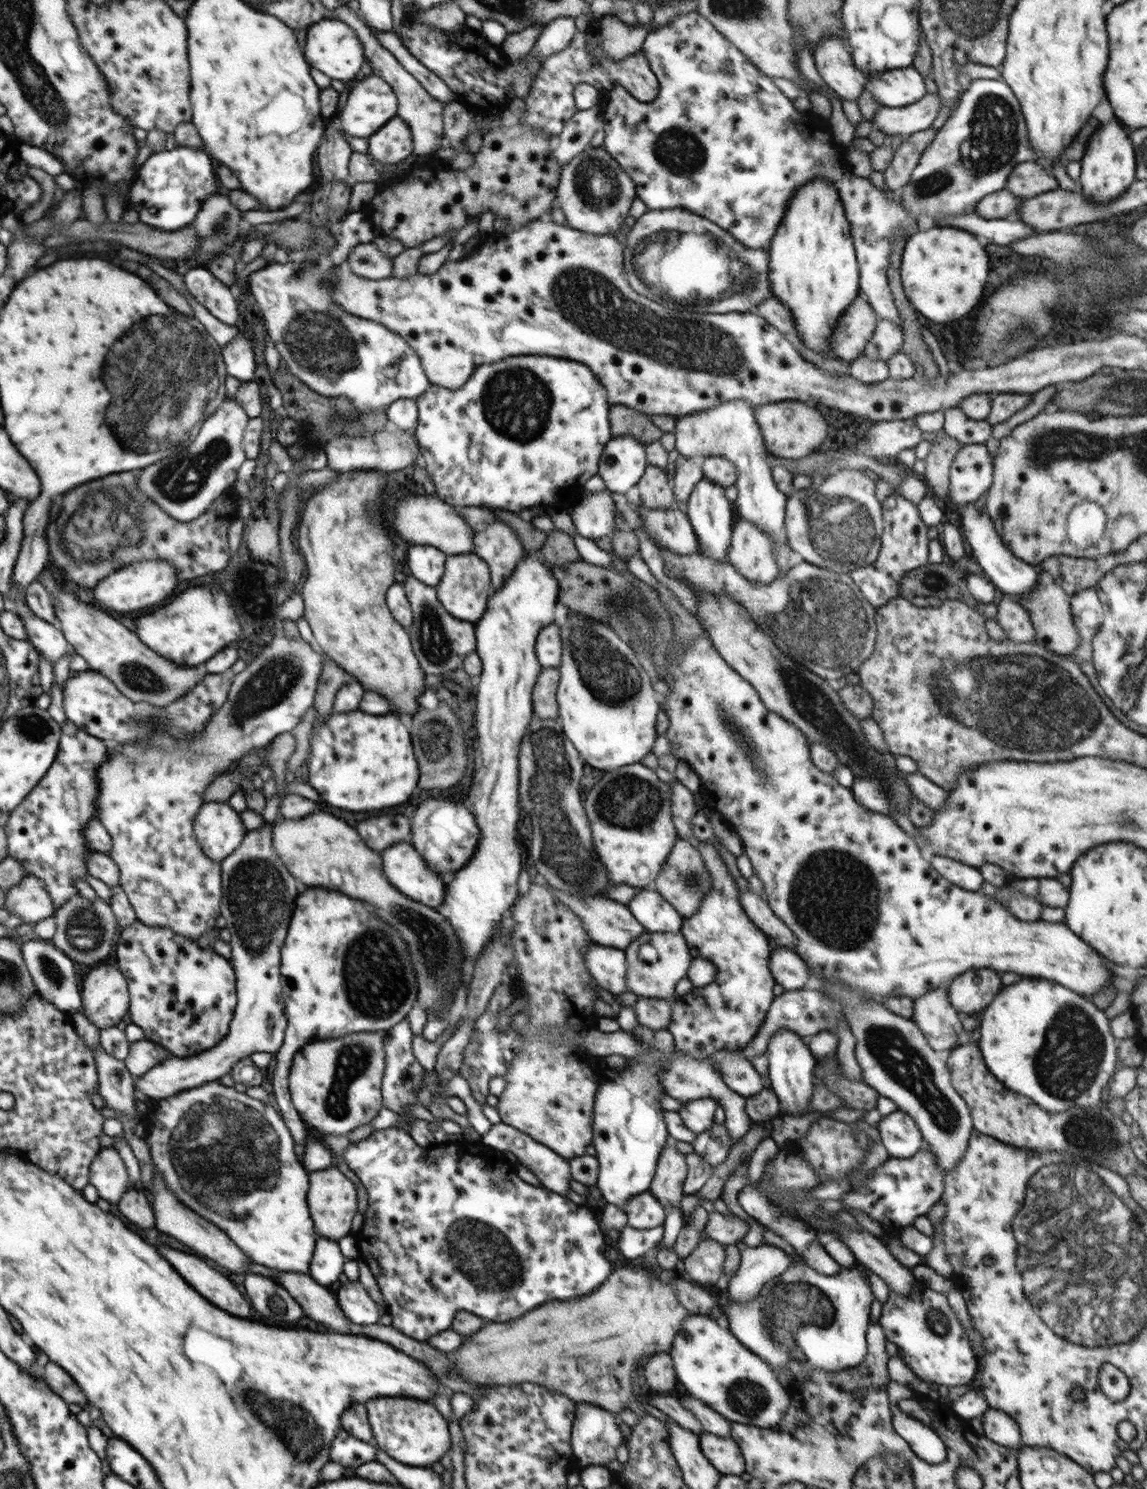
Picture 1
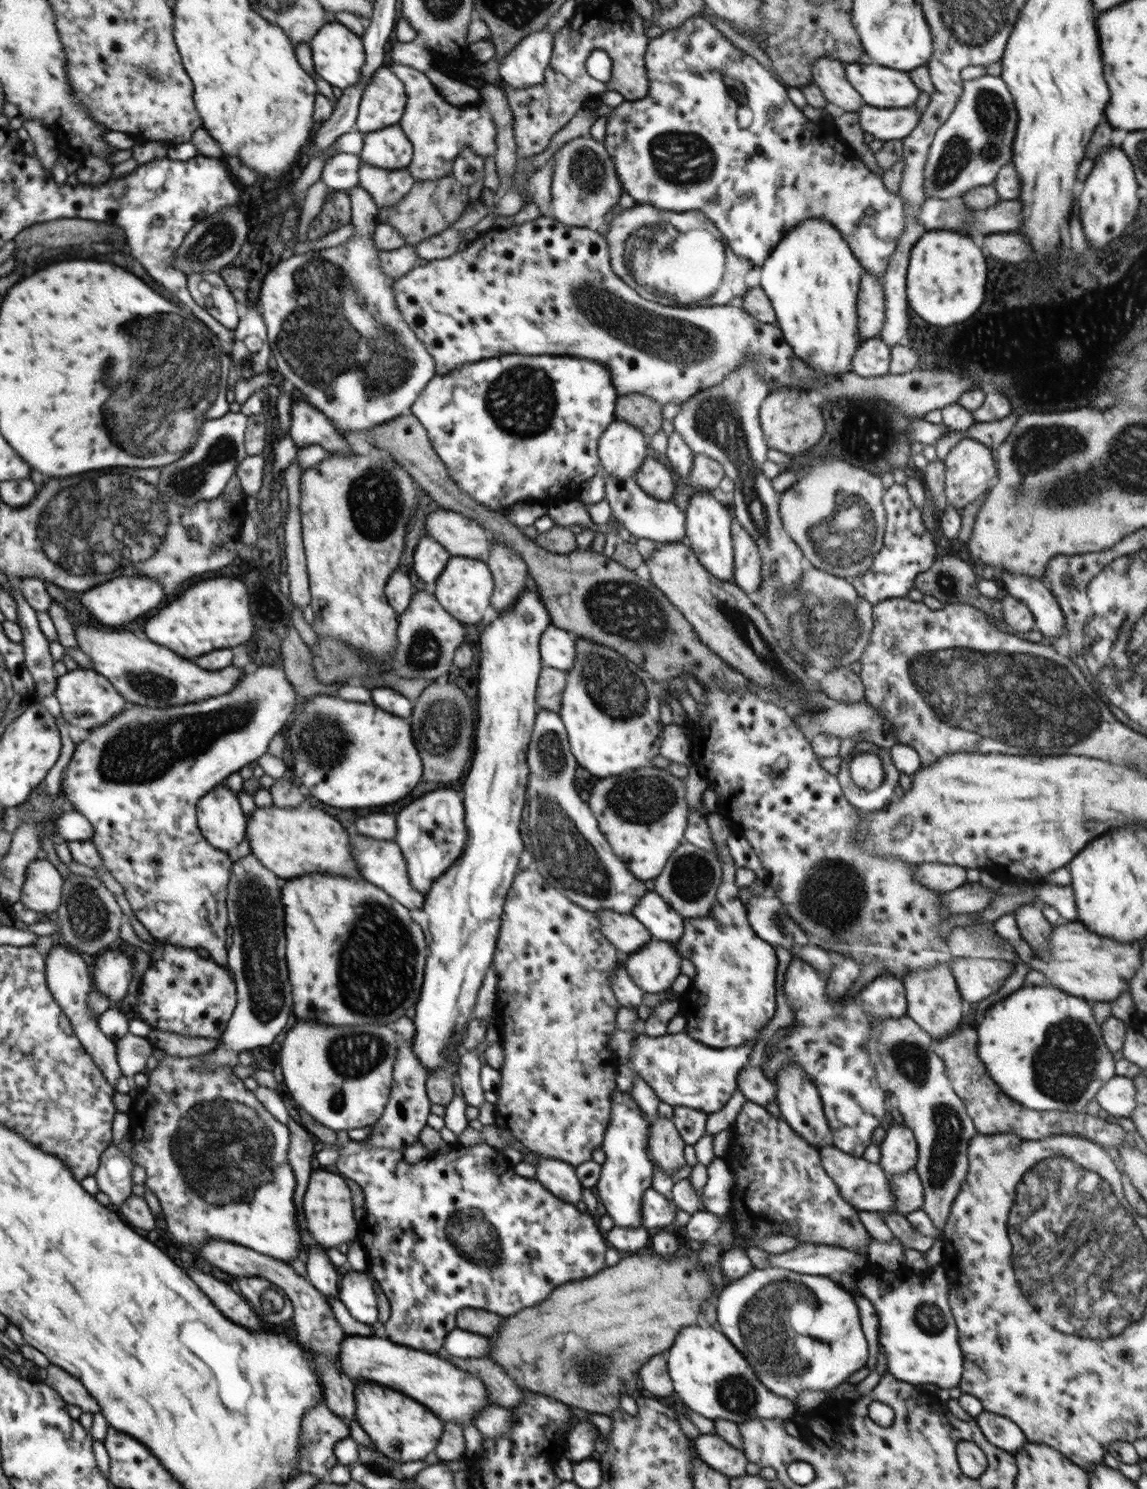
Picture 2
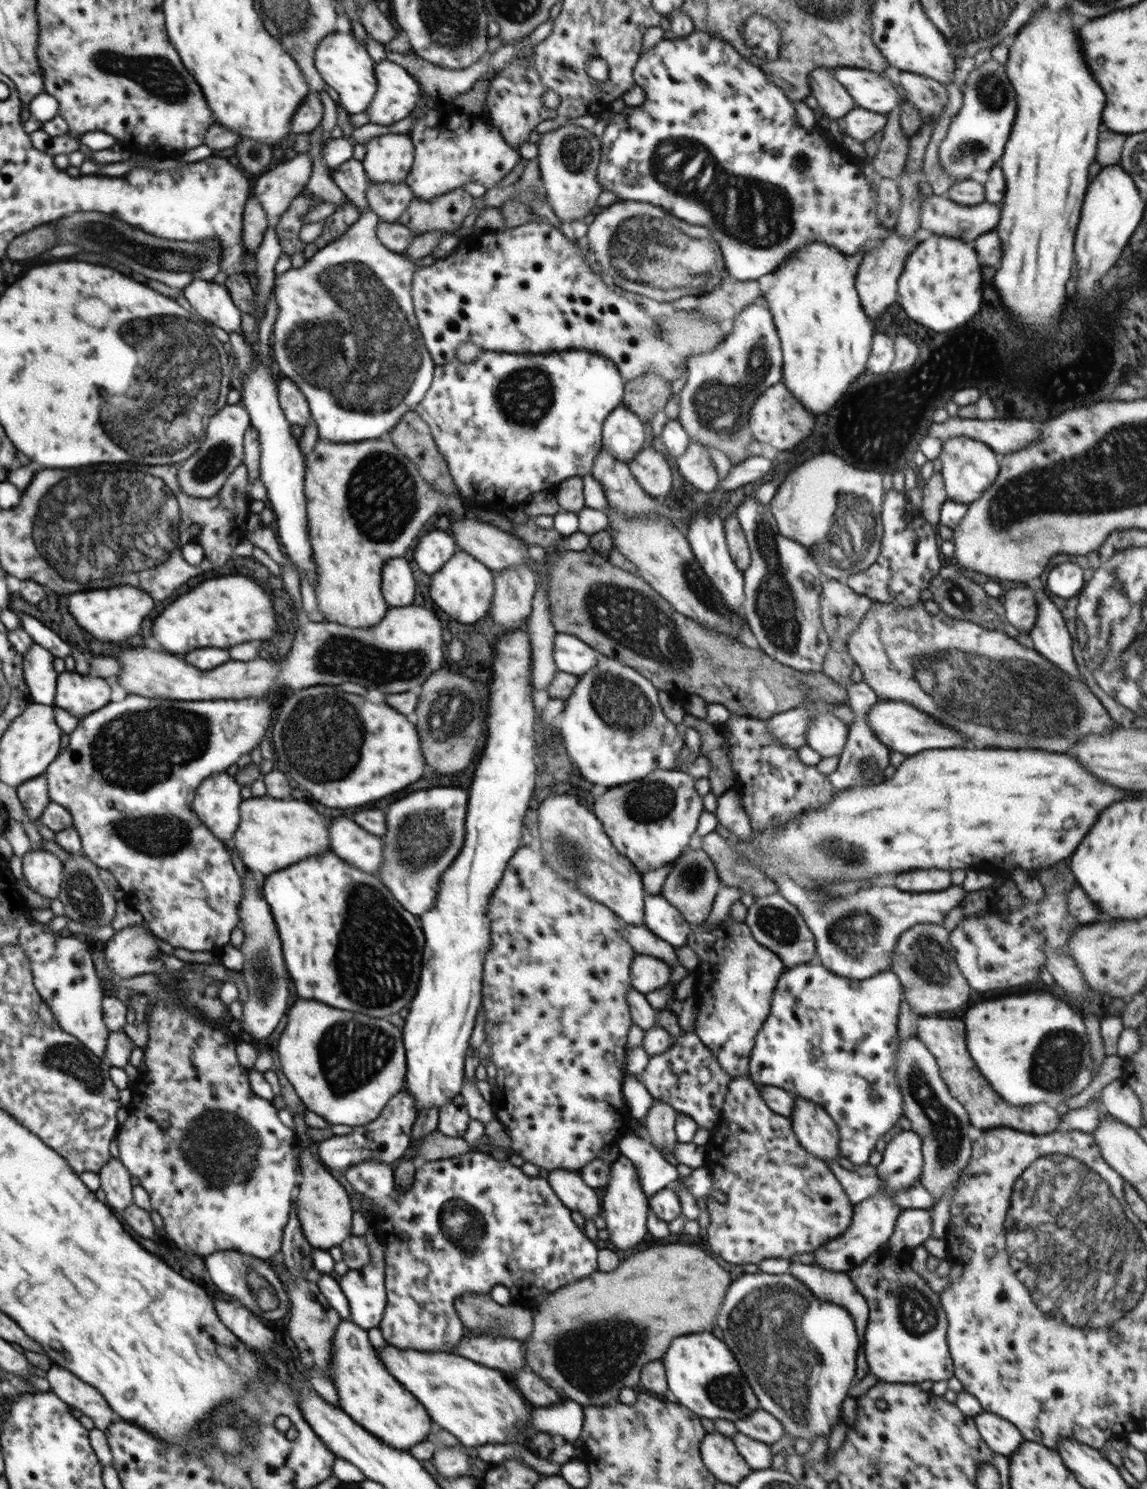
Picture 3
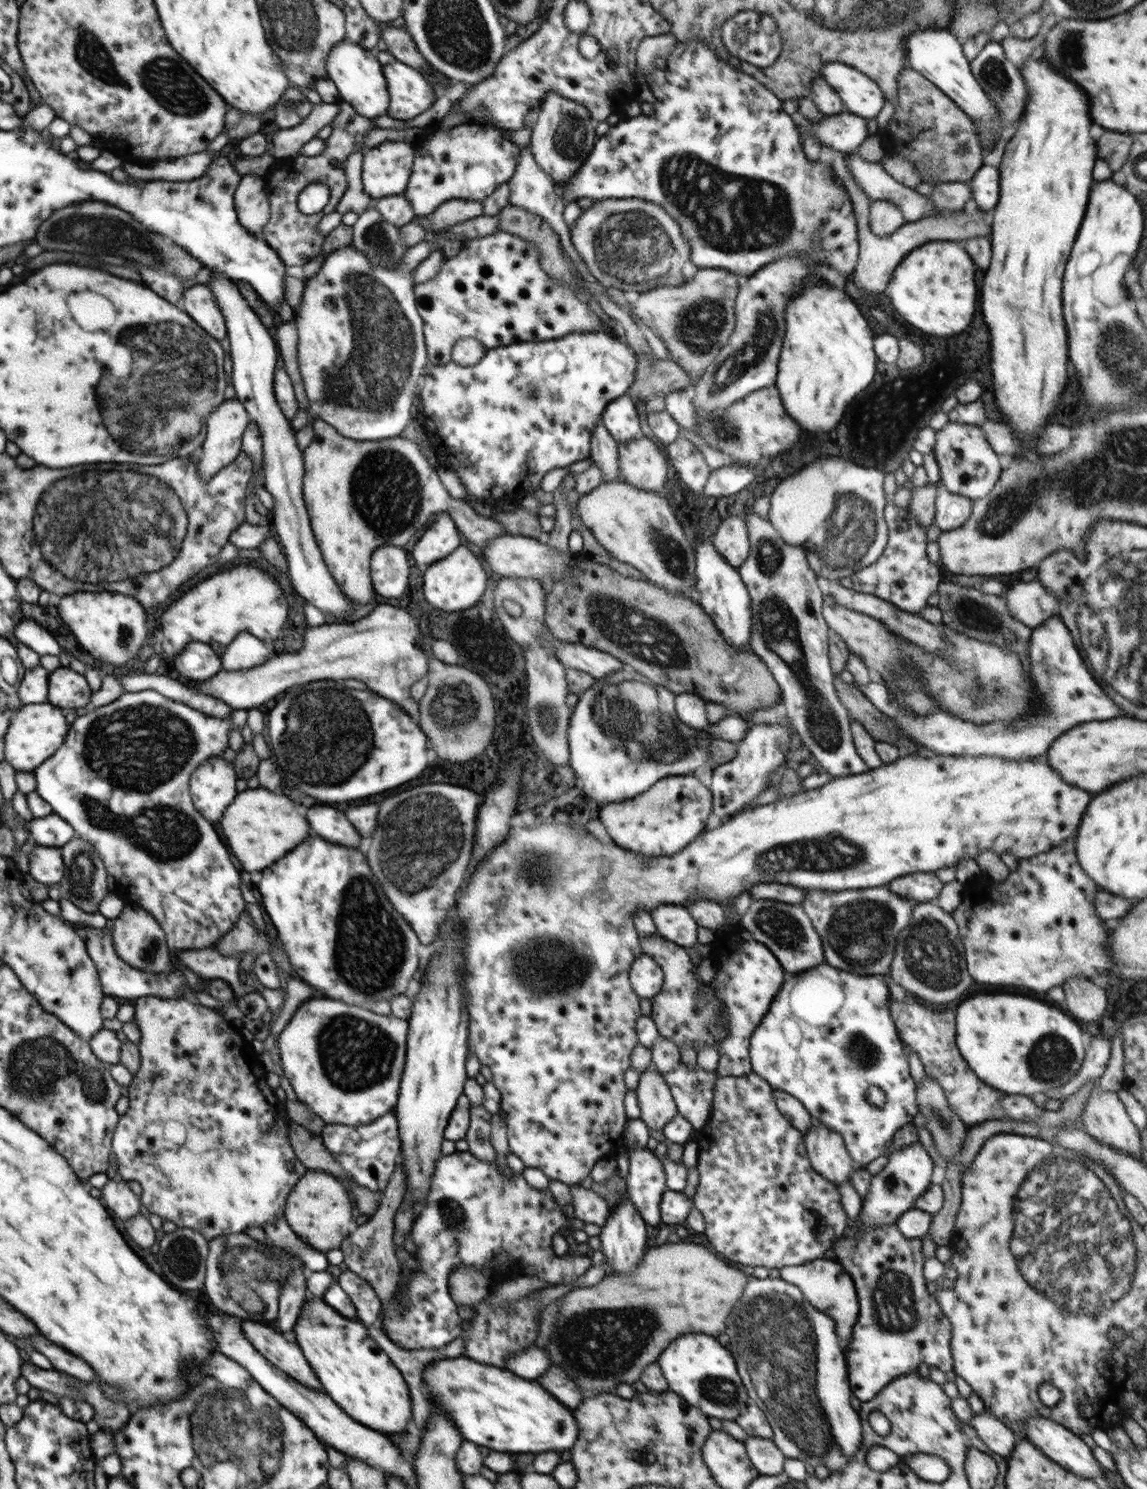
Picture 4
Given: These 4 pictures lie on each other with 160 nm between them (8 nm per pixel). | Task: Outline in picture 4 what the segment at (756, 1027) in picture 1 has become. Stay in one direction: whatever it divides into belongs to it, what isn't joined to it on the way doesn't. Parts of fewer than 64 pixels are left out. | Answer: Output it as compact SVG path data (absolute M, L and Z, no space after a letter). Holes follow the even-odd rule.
M737 928L726 933L719 932L710 944L710 948L708 957L716 967L716 976L708 985L712 990L715 990L719 1006L725 1012L723 1018L727 1018L727 1028L729 1028L727 1037L722 1037L717 1042L719 1061L714 1072L718 1077L747 1075L753 1072L749 1057L750 1037L768 1012L776 993L785 981L786 973L774 953L765 944L754 940L754 937L745 929Z

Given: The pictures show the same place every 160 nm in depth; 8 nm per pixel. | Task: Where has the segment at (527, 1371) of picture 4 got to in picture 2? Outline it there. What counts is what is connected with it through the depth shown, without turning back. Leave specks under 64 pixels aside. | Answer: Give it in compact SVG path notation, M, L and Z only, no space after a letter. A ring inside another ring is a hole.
M456 1327L446 1335L443 1350L452 1356L482 1358L490 1350L490 1342L480 1334L466 1332Z

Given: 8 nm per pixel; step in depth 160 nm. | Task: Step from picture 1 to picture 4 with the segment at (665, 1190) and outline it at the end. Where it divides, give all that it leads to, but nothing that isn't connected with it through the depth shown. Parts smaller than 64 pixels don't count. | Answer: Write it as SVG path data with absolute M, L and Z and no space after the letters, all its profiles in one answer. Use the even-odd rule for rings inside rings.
M658 1070L641 1074L637 1088L642 1119L651 1130L660 1131L677 1115L677 1106L668 1083Z

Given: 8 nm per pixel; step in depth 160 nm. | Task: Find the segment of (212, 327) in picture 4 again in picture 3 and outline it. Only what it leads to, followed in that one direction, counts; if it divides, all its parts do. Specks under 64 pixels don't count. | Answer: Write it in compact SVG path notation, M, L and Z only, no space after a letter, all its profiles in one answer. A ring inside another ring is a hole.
M194 280L188 286L181 289L181 292L186 297L186 300L191 304L192 308L196 310L196 314L204 320L208 320L210 324L222 328L227 333L240 332L241 330L241 310L234 304L227 288L216 284L214 281Z

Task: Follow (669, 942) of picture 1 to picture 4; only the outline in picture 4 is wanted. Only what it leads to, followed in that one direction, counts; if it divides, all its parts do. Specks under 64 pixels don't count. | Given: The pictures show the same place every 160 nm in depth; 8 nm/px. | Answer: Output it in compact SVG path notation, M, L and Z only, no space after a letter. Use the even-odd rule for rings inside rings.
M643 954L632 964L629 981L640 998L651 999L663 988L663 971L651 956Z

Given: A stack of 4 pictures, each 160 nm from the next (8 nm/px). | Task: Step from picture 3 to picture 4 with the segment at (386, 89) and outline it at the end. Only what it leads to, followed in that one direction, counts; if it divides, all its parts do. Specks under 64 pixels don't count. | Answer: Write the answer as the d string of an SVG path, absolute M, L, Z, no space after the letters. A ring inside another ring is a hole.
M394 60L383 66L390 97L387 115L396 120L410 120L428 110L436 93L420 71Z

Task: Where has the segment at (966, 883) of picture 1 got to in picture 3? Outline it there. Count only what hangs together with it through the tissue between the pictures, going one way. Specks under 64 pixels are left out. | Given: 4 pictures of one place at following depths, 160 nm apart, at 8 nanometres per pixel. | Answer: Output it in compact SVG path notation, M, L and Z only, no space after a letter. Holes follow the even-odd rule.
M914 869L896 875L896 888L904 892L934 892L952 885L951 871L942 869Z

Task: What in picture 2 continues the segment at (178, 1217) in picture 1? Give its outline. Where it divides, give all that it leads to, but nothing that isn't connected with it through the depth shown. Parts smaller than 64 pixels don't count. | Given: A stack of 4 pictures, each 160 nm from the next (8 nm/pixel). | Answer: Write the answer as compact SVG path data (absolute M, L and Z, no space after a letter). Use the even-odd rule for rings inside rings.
M212 1240L212 1242L204 1242L204 1245L200 1247L200 1252L202 1252L204 1260L208 1260L210 1264L214 1264L220 1270L228 1272L230 1276L258 1276L272 1281L276 1286L284 1289L286 1296L292 1301L292 1320L296 1336L298 1336L296 1340L301 1342L301 1345L307 1351L315 1354L313 1361L315 1362L315 1371L323 1382L325 1405L345 1422L357 1420L355 1384L351 1378L348 1378L341 1371L341 1366L339 1366L339 1362L337 1361L339 1344L347 1334L338 1324L334 1313L332 1313L330 1304L328 1304L328 1298L311 1282L298 1275L292 1269L290 1263L260 1254L248 1247L232 1242Z

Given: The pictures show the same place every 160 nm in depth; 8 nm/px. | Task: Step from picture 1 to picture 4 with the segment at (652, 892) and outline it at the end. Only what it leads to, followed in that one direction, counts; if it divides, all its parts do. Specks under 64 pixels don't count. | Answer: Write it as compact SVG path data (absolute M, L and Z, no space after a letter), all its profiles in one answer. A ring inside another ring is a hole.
M662 904L650 913L656 925L656 934L683 947L692 947L698 942L699 925L685 906Z

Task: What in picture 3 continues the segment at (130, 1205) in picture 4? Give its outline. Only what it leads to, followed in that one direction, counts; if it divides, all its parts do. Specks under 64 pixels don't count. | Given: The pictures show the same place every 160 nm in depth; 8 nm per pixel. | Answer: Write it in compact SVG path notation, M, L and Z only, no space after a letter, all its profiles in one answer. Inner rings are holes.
M112 1157L98 1173L101 1189L106 1193L106 1202L113 1209L124 1210L132 1204L131 1172L120 1162L119 1157Z

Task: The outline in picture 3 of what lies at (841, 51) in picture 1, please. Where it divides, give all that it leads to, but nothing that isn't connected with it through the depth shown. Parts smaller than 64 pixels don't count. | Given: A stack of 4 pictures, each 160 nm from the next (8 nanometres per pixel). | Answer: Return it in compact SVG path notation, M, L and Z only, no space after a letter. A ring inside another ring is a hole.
M818 67L809 74L811 93L818 101L819 111L830 119L842 120L855 106L853 96L836 80L834 70Z

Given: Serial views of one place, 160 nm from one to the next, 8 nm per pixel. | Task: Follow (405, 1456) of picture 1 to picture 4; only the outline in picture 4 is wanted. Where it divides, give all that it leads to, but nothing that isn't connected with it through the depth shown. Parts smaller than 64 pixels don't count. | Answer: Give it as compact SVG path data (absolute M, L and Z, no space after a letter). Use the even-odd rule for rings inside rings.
M315 1297L304 1301L291 1338L299 1344L325 1393L350 1418L383 1435L407 1430L413 1420L407 1382L363 1324L336 1313L322 1298Z

